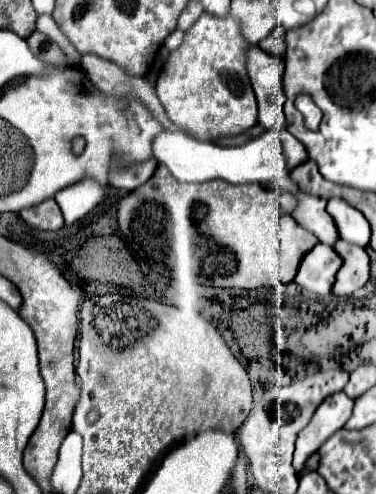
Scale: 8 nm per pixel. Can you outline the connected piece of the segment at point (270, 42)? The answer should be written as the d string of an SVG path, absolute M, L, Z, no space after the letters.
M276 26L258 46L260 46L262 50L274 54L274 56L284 56L286 44L284 44L284 30L282 30L282 26Z

